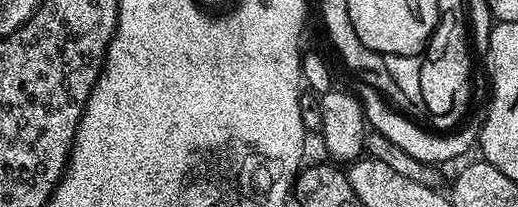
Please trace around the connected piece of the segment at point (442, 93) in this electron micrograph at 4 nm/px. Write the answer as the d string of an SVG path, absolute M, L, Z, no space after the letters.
M460 34L460 44L452 42L448 50L450 54L423 50L412 56L385 55L386 72L396 80L396 84L418 84L418 96L410 105L418 112L430 106L432 117L428 122L431 127L454 128L463 121L462 113L470 102L470 48L468 34Z

